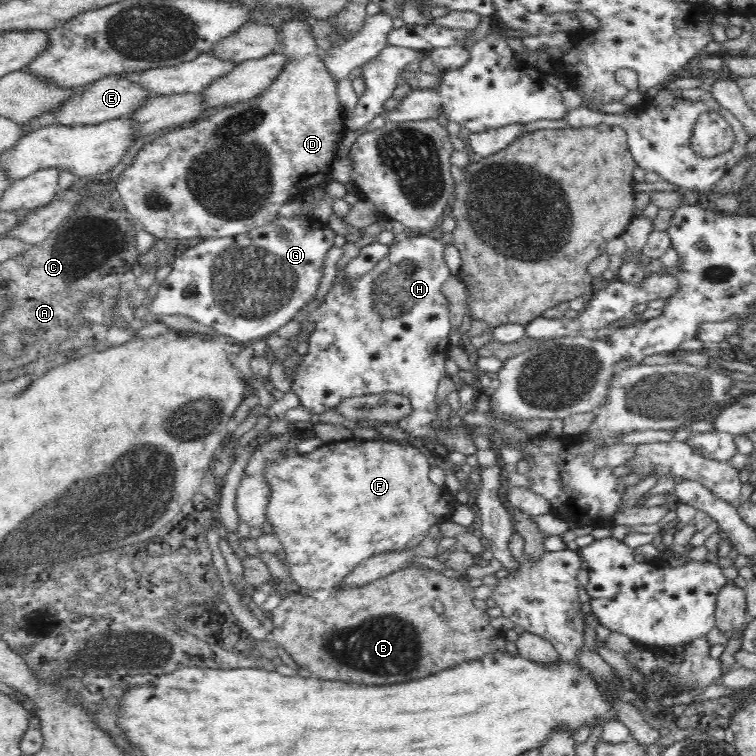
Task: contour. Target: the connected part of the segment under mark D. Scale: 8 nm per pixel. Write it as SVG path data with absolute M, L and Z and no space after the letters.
M295 14L281 25L280 38L282 42L279 52L288 57L288 62L282 68L280 76L276 80L272 80L272 84L260 96L256 96L248 102L228 104L224 110L216 112L206 119L196 120L196 124L192 127L172 131L165 136L156 138L154 142L146 144L138 152L138 156L136 156L132 165L120 174L116 182L117 190L122 203L125 205L125 210L133 216L136 226L143 228L156 239L164 238L164 240L168 240L168 238L188 240L198 237L204 239L233 237L271 223L272 219L278 216L278 210L280 210L282 204L289 203L297 197L302 199L305 193L310 193L315 188L326 187L332 180L329 177L330 172L332 172L332 164L344 156L351 135L347 126L345 126L346 110L338 99L337 80L334 79L334 75L328 72L326 65L319 58L320 50L316 41L312 38L312 27L308 25L306 17L308 16L305 16L305 14Z

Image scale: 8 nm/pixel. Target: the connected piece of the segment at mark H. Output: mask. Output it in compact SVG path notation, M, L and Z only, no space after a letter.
M426 234L393 243L389 245L388 256L382 258L372 272L333 283L325 301L309 312L305 323L309 322L314 329L310 330L308 350L297 368L291 391L298 395L300 404L314 417L334 408L345 398L394 392L408 397L413 406L412 414L397 423L404 432L427 442L438 442L450 452L462 452L466 456L476 454L477 448L467 427L450 426L448 429L449 425L445 424L436 429L431 426L439 413L436 389L446 375L444 361L454 344L449 302L441 291L444 282L452 275L444 261L444 246L440 239Z

